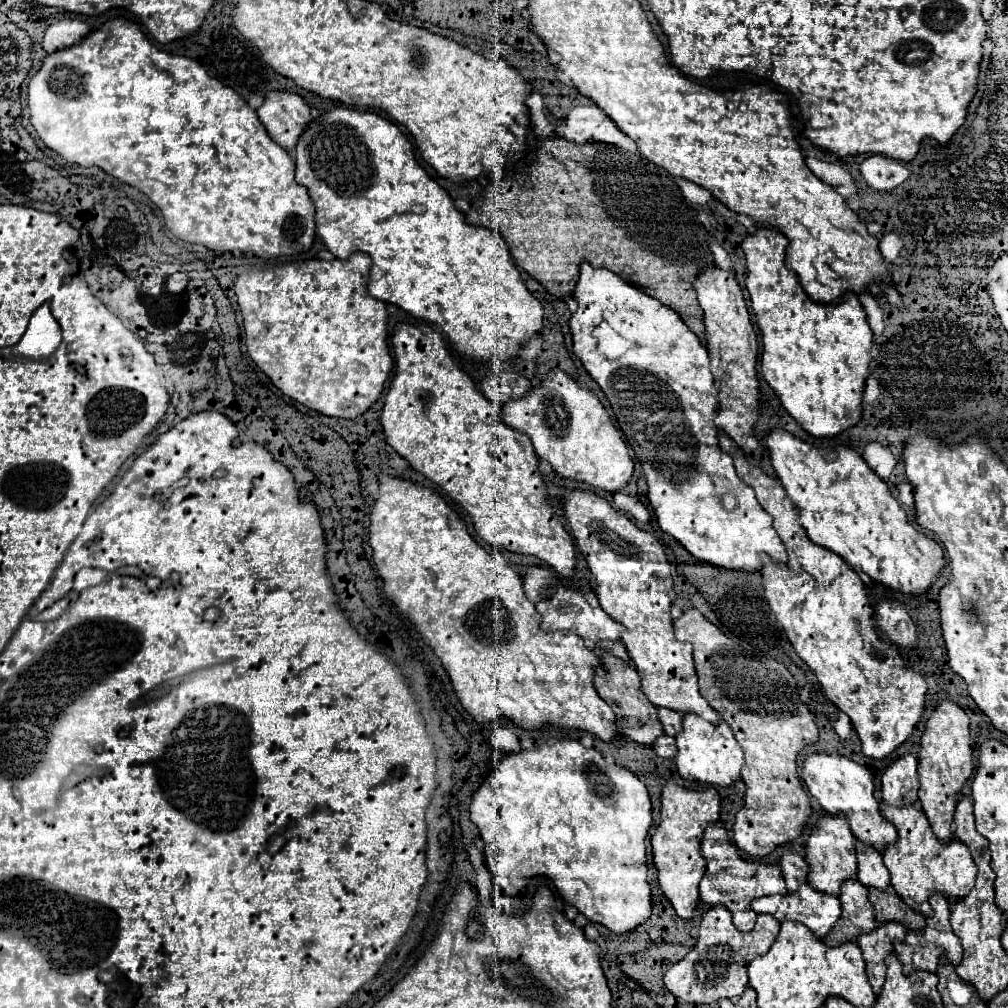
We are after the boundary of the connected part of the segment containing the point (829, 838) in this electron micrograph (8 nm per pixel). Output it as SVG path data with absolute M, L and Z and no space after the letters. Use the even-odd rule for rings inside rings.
M821 812L817 816L815 826L811 828L805 844L805 862L809 866L809 884L817 886L817 890L825 890L827 894L839 896L839 886L843 880L853 878L857 874L857 848L855 836L849 830L845 818L829 812Z

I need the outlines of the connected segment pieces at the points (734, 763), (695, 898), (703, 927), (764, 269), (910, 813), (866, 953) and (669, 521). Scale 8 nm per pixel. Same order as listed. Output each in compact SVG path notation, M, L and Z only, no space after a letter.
M697 714L683 716L683 728L677 732L677 754L675 764L683 780L697 780L715 786L731 786L741 776L743 766L743 750L737 744L727 722L719 720L719 724L711 724Z
M673 782L663 786L661 822L651 836L651 850L659 874L659 886L675 912L685 920L693 918L693 910L699 904L699 880L705 872L705 860L699 854L701 834L705 826L715 820L719 820L719 794L713 786L705 790L689 790Z
M723 904L711 906L701 918L697 944L683 960L679 960L665 972L663 982L669 992L673 992L687 1004L713 1004L721 998L737 1002L747 986L749 958L765 954L775 942L777 930L779 922L771 914L759 914L753 930L739 932L731 922L731 912Z
M755 228L753 234L743 238L743 252L747 262L747 290L751 298L751 308L755 314L755 324L761 332L763 354L761 354L761 374L765 382L775 390L785 410L813 436L831 438L853 426L861 418L861 394L867 378L867 368L871 362L871 342L873 332L867 322L867 314L857 300L857 294L845 292L841 302L819 304L809 298L809 294L799 284L797 274L789 274L785 268L785 248L789 240L785 234L773 228Z
M879 804L879 806L881 814L897 828L899 834L897 842L887 846L887 850L883 850L883 860L891 874L891 886L907 902L907 906L919 910L925 916L931 916L929 896L933 892L941 892L947 898L959 898L973 888L977 866L965 842L961 842L959 838L941 842L931 830L931 824L923 814L923 810L917 808L917 804L903 804L903 806Z
M883 922L877 924L875 930L859 934L857 944L863 950L863 958L867 964L867 976L873 986L873 992L879 994L883 982L885 982L885 954L893 952L893 940L901 940L905 936L905 928L897 922Z
M581 262L573 298L577 302L577 310L569 320L573 352L605 392L619 428L641 462L649 486L647 498L659 528L679 540L701 562L739 570L761 570L761 552L769 554L775 562L785 562L785 546L771 526L773 516L761 508L753 488L741 482L733 460L719 448L717 428L713 424L717 388L709 370L707 350L697 334L685 326L675 310L647 296L641 288L635 288L611 270L593 268L589 262Z

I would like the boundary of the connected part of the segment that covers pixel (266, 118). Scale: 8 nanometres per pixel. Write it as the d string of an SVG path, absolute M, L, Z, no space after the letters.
M283 90L267 92L257 114L269 136L285 150L295 148L301 130L305 130L305 122L311 120L311 108L307 102L301 96Z

